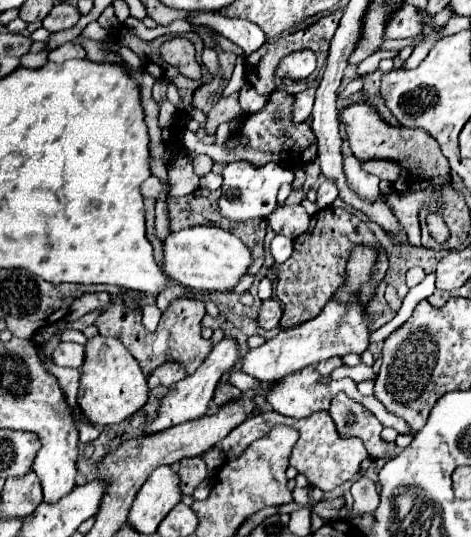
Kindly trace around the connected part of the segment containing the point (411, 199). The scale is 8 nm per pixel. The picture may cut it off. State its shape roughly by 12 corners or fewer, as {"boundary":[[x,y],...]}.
{"boundary":[[392,192],[388,198],[394,216],[412,246],[420,244],[418,210],[436,192]]}

